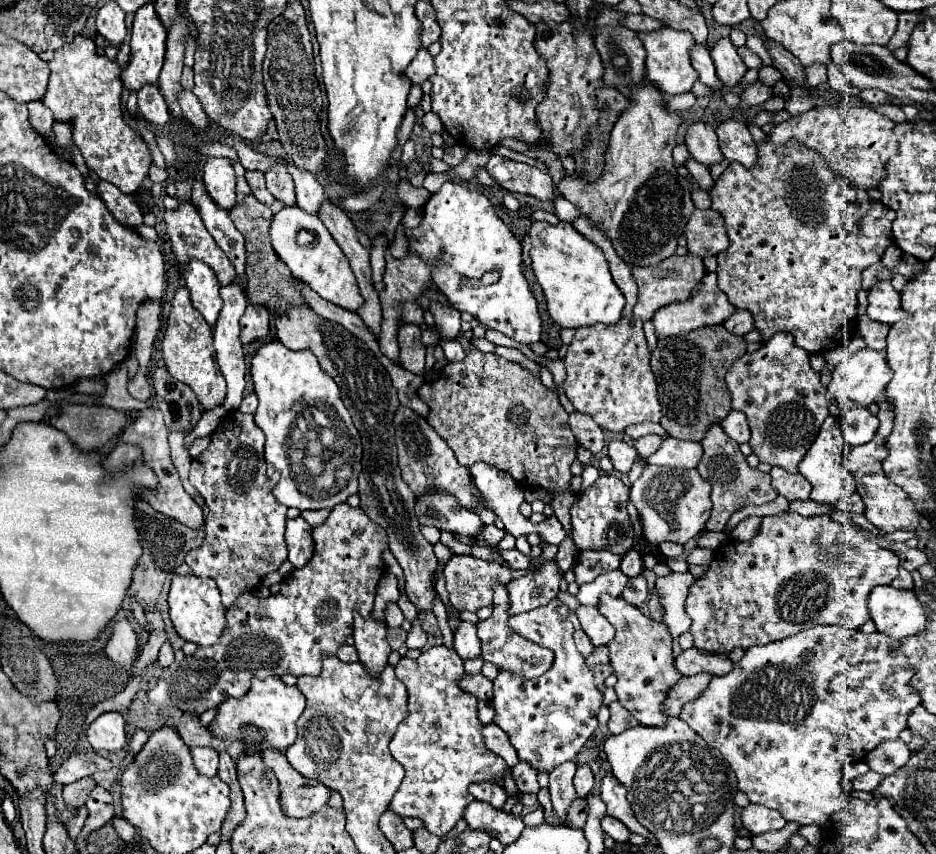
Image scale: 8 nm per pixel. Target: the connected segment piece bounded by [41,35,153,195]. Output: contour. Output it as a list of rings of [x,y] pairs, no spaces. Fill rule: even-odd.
[[[75,35],[71,43],[59,47],[49,61],[51,75],[47,91],[41,103],[53,113],[57,121],[71,125],[73,141],[79,147],[87,167],[99,175],[99,179],[113,183],[125,195],[133,195],[149,175],[153,163],[149,145],[123,121],[121,111],[121,79],[117,61],[97,55],[95,41],[91,37]]]

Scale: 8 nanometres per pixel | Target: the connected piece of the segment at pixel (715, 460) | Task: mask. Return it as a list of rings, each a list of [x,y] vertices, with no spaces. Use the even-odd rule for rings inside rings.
[[[715,423],[707,429],[701,445],[703,445],[705,453],[703,453],[703,459],[697,465],[697,471],[713,487],[711,489],[713,509],[711,509],[711,517],[705,525],[707,531],[723,531],[729,517],[737,509],[743,509],[743,507],[749,507],[749,505],[765,505],[765,503],[775,501],[775,497],[779,493],[771,485],[771,475],[749,467],[747,461],[745,461],[745,455],[739,451],[739,443],[731,441],[719,423]]]

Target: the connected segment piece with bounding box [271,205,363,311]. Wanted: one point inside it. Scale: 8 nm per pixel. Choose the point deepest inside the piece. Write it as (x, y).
(321, 264)

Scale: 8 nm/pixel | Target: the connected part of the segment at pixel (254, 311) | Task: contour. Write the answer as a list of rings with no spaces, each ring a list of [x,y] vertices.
[[[249,305],[245,315],[241,317],[241,343],[249,345],[257,339],[263,339],[269,335],[269,311],[265,307]]]

